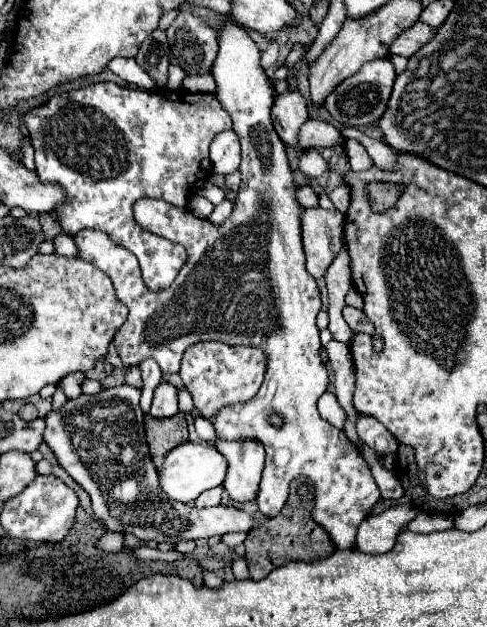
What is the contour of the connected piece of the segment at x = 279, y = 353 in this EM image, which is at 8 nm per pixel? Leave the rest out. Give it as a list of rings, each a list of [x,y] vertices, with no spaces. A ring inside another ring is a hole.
[[[223,19],[223,21],[219,23],[219,27],[217,27],[217,41],[219,41],[219,53],[217,53],[217,59],[215,59],[213,69],[211,69],[213,79],[215,79],[215,83],[217,83],[215,95],[217,95],[219,103],[223,105],[223,109],[227,109],[227,113],[231,115],[231,119],[233,119],[233,131],[239,135],[239,139],[241,139],[241,149],[243,149],[241,167],[239,167],[239,169],[241,169],[241,187],[239,187],[239,195],[237,195],[237,199],[235,199],[231,217],[229,217],[225,223],[215,225],[215,223],[211,223],[211,221],[207,221],[207,219],[205,219],[205,221],[203,221],[203,219],[195,219],[195,217],[189,213],[189,209],[179,209],[179,207],[175,207],[175,205],[171,205],[171,203],[167,203],[167,201],[159,201],[159,199],[139,199],[139,201],[133,205],[135,221],[137,221],[139,225],[143,225],[143,229],[147,229],[147,231],[151,231],[151,233],[155,233],[155,235],[159,235],[159,237],[165,237],[165,239],[169,239],[169,241],[175,241],[175,243],[179,243],[179,245],[183,245],[183,247],[187,249],[187,263],[185,263],[183,269],[179,271],[179,279],[175,279],[175,283],[173,283],[171,287],[167,287],[167,289],[163,289],[163,291],[159,291],[159,293],[147,291],[147,287],[143,285],[143,279],[141,279],[141,271],[139,271],[137,259],[135,259],[127,249],[121,249],[121,247],[115,245],[107,235],[99,233],[99,231],[79,231],[79,235],[75,235],[75,243],[77,243],[77,249],[79,249],[77,257],[83,259],[83,261],[87,261],[87,263],[91,263],[91,265],[95,265],[95,267],[99,267],[99,269],[111,279],[111,283],[113,283],[113,287],[115,287],[115,293],[117,293],[117,299],[129,309],[127,321],[117,329],[117,333],[115,333],[115,337],[113,337],[113,345],[115,345],[117,355],[121,357],[121,361],[123,361],[125,367],[139,365],[139,363],[145,361],[145,359],[155,359],[163,373],[179,373],[179,365],[181,365],[181,359],[183,359],[185,349],[191,347],[191,345],[195,345],[195,343],[199,343],[199,341],[221,341],[221,343],[227,343],[227,345],[247,345],[247,347],[257,347],[257,349],[261,349],[261,351],[265,353],[267,369],[265,369],[265,379],[263,379],[263,383],[261,383],[257,395],[255,395],[251,401],[223,407],[223,409],[217,413],[217,417],[212,421],[214,429],[217,431],[217,437],[221,437],[221,439],[243,439],[243,437],[251,437],[251,439],[259,439],[259,443],[263,443],[263,447],[265,447],[265,451],[267,451],[267,461],[265,461],[263,477],[261,477],[261,483],[259,483],[257,505],[259,505],[259,511],[261,511],[265,517],[273,519],[273,517],[279,515],[279,511],[283,509],[283,505],[285,505],[285,501],[287,501],[291,479],[295,479],[295,477],[299,477],[299,475],[305,475],[305,477],[311,479],[311,487],[309,487],[309,491],[311,491],[311,503],[313,503],[311,519],[313,519],[319,527],[325,529],[325,533],[329,535],[329,539],[333,541],[335,549],[339,549],[339,551],[341,551],[341,549],[351,549],[351,547],[355,545],[355,533],[357,533],[359,523],[361,523],[363,519],[369,517],[371,507],[379,501],[381,495],[379,495],[379,487],[377,487],[377,483],[373,481],[371,471],[369,471],[367,463],[363,461],[359,449],[347,439],[347,435],[345,435],[343,431],[335,429],[331,423],[327,423],[325,419],[321,419],[321,415],[319,415],[319,411],[317,411],[317,399],[325,393],[327,383],[329,383],[329,373],[327,373],[327,369],[323,367],[321,357],[319,357],[319,355],[321,355],[321,343],[319,343],[319,329],[317,329],[317,325],[315,325],[315,317],[317,317],[317,313],[321,311],[321,297],[319,297],[319,289],[317,289],[315,279],[313,279],[313,277],[307,273],[307,269],[305,269],[305,255],[303,255],[301,231],[299,231],[299,211],[301,211],[303,207],[301,207],[301,205],[297,203],[297,199],[295,199],[295,181],[293,181],[293,175],[291,175],[291,169],[289,169],[289,159],[287,159],[285,145],[283,145],[283,141],[279,139],[279,135],[275,133],[273,123],[271,123],[271,105],[273,105],[273,101],[275,101],[275,91],[273,91],[273,87],[271,87],[271,81],[269,81],[265,69],[261,67],[261,51],[259,51],[259,47],[257,47],[257,43],[249,37],[247,29],[243,29],[241,25],[237,25],[237,23],[231,21],[231,19]],[[273,415],[279,415],[279,417],[283,419],[283,423],[281,423],[279,427],[275,427],[275,425],[271,423],[271,417],[273,417]]]

